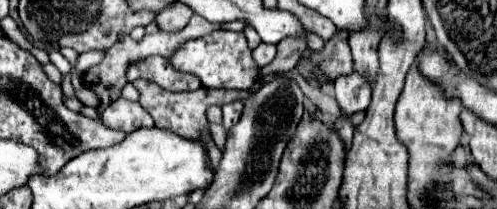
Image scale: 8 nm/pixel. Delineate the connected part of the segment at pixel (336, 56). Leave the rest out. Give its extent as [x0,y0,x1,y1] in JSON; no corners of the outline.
[311,29,353,79]

